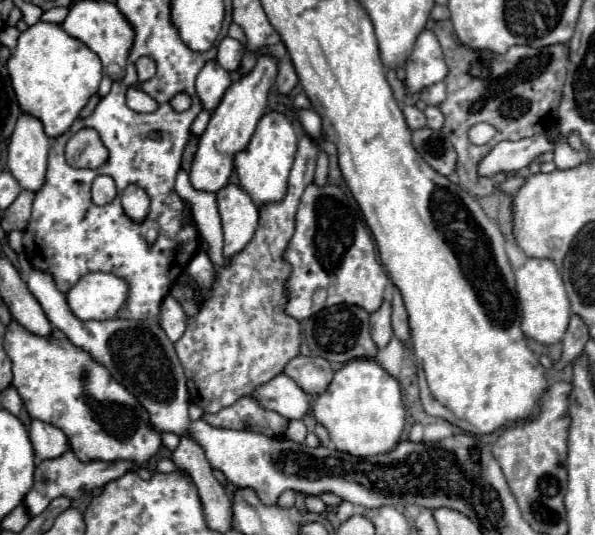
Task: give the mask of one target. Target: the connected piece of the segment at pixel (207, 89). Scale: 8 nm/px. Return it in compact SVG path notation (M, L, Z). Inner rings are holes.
M215 60L207 62L197 76L197 96L203 104L203 108L213 112L219 106L219 102L229 86L231 86L229 72L223 70Z

